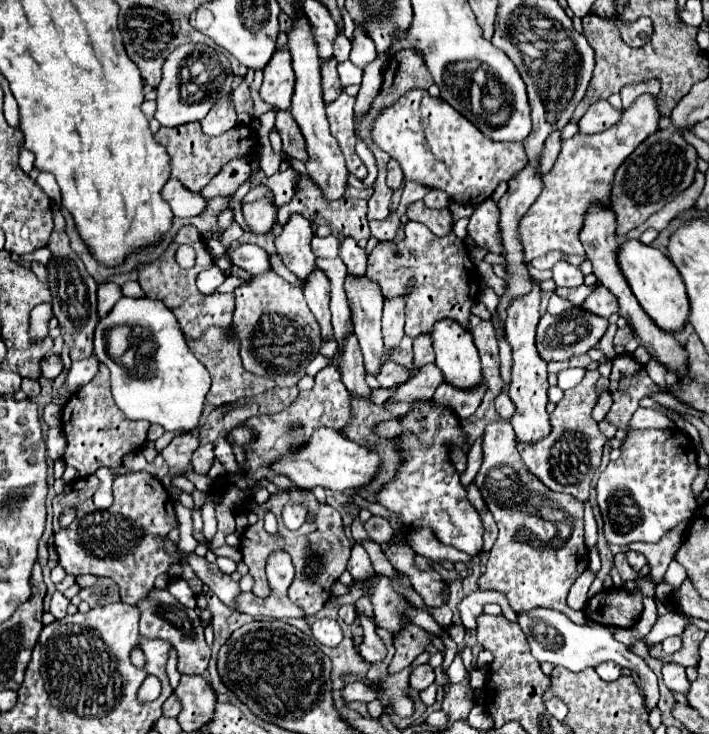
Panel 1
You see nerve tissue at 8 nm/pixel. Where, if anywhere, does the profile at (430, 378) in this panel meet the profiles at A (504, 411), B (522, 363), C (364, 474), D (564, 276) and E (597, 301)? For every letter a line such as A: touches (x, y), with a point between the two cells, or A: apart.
A: apart
B: apart
C: apart
D: apart
E: apart

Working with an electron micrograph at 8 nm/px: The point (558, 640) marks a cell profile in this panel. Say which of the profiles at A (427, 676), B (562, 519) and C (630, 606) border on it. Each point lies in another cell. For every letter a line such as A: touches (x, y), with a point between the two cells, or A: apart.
A: apart
B: touches (554, 610)
C: touches (600, 624)

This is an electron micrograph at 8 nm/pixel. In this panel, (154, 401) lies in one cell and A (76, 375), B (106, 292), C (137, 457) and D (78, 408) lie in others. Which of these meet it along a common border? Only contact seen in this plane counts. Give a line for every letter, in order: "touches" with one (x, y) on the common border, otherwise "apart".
A: touches (97, 358)
B: touches (111, 308)
C: apart
D: touches (125, 414)

